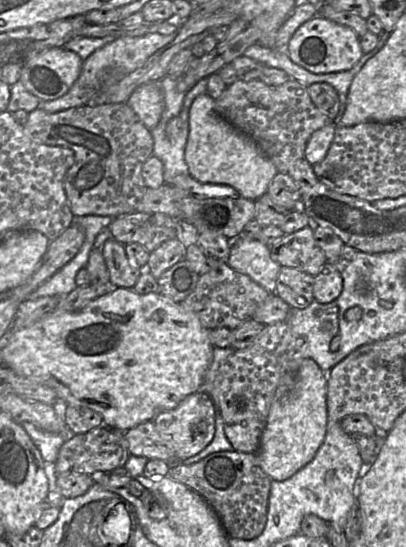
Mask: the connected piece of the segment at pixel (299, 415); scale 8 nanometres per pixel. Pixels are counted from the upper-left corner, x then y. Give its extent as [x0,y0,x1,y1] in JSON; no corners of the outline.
[255,358,327,481]

